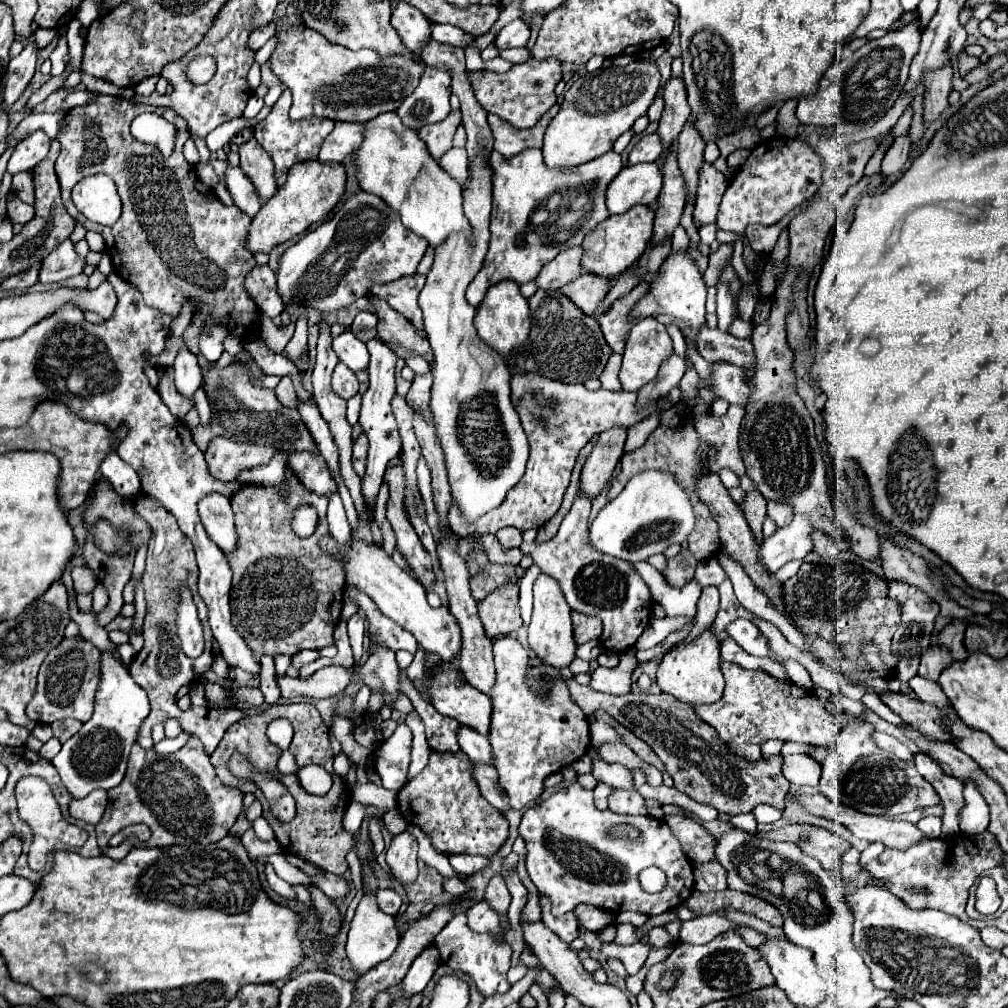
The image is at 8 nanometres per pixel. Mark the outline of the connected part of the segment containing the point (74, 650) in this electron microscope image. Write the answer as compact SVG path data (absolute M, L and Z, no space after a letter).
M68 637L62 639L52 651L48 651L38 671L38 685L34 699L26 707L26 715L40 723L54 723L66 717L86 723L92 717L94 689L98 687L100 675L100 651L86 639Z

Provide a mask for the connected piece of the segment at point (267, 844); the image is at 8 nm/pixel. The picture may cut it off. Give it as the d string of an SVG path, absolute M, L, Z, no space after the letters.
M248 829L242 837L240 837L242 845L246 847L250 859L258 859L262 855L272 855L272 853L280 853L280 843L276 839L272 841L260 841L256 835L254 835L254 829Z

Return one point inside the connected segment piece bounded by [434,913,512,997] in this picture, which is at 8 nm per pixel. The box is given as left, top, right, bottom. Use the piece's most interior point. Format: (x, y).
(486, 958)

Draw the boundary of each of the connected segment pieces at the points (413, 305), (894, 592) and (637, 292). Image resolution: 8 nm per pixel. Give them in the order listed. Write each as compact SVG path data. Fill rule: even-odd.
M408 275L402 279L396 279L392 283L374 283L368 289L368 297L378 297L384 299L394 311L404 315L414 327L424 331L424 321L420 315L420 305L418 305L418 295L424 287L424 277L422 275Z
M890 581L888 589L890 589L888 597L894 599L896 603L900 603L900 607L902 607L900 629L896 629L896 633L892 637L892 653L900 657L898 667L896 667L896 677L900 681L908 683L918 673L922 653L930 647L930 637L936 631L936 617L940 613L940 607L934 601L930 601L930 597L924 591L920 591L914 585L908 585L904 581Z
M646 281L638 283L628 295L616 299L608 313L596 313L596 319L598 319L600 327L602 327L604 339L606 339L606 343L610 345L610 349L614 353L622 353L624 351L626 335L628 335L630 327L634 325L634 321L632 323L626 321L626 315L636 305L636 301L644 297L644 291L648 291L648 283Z

